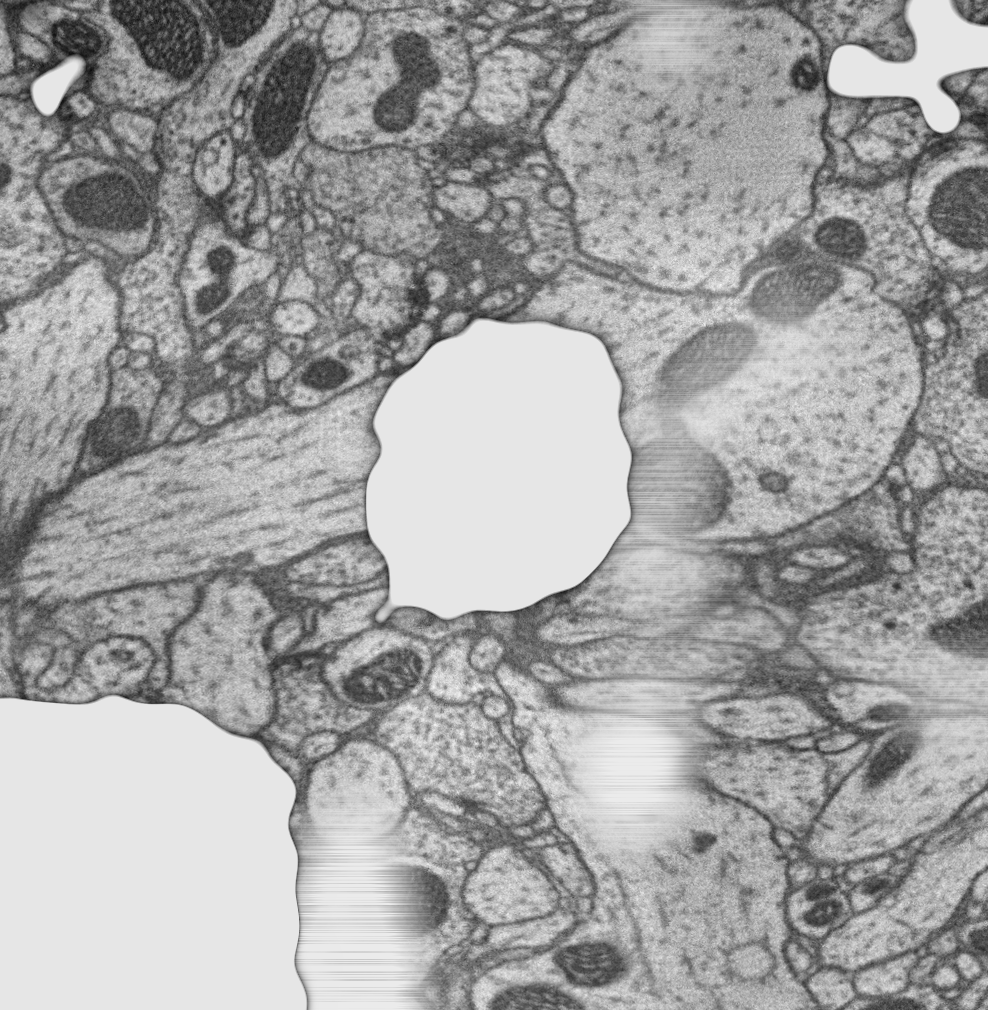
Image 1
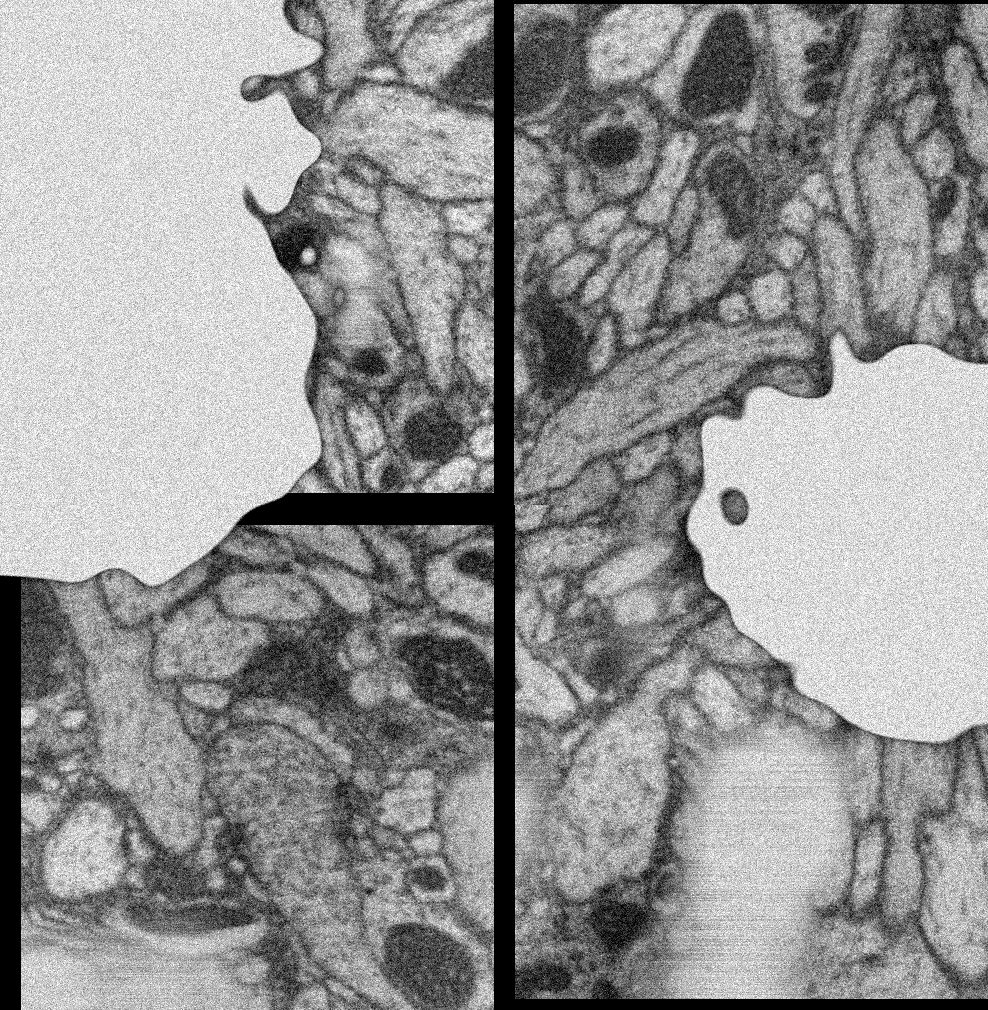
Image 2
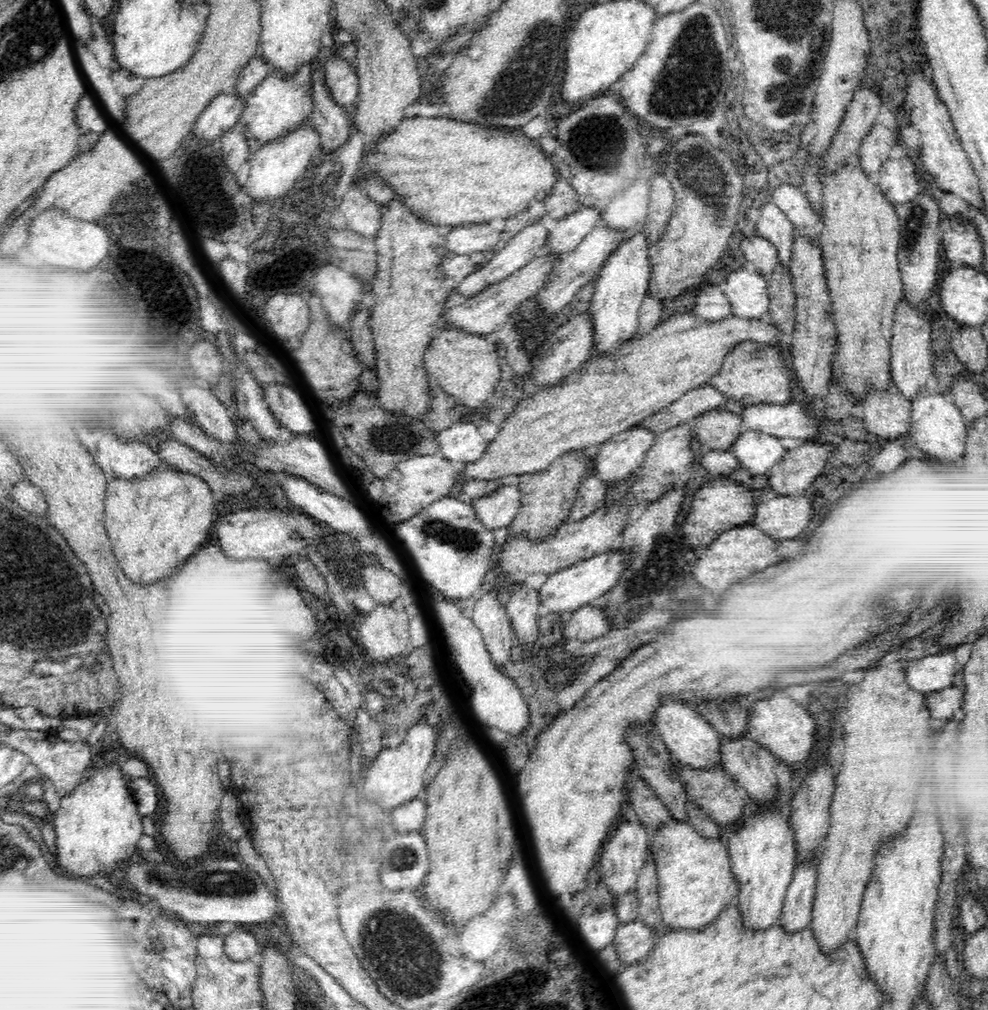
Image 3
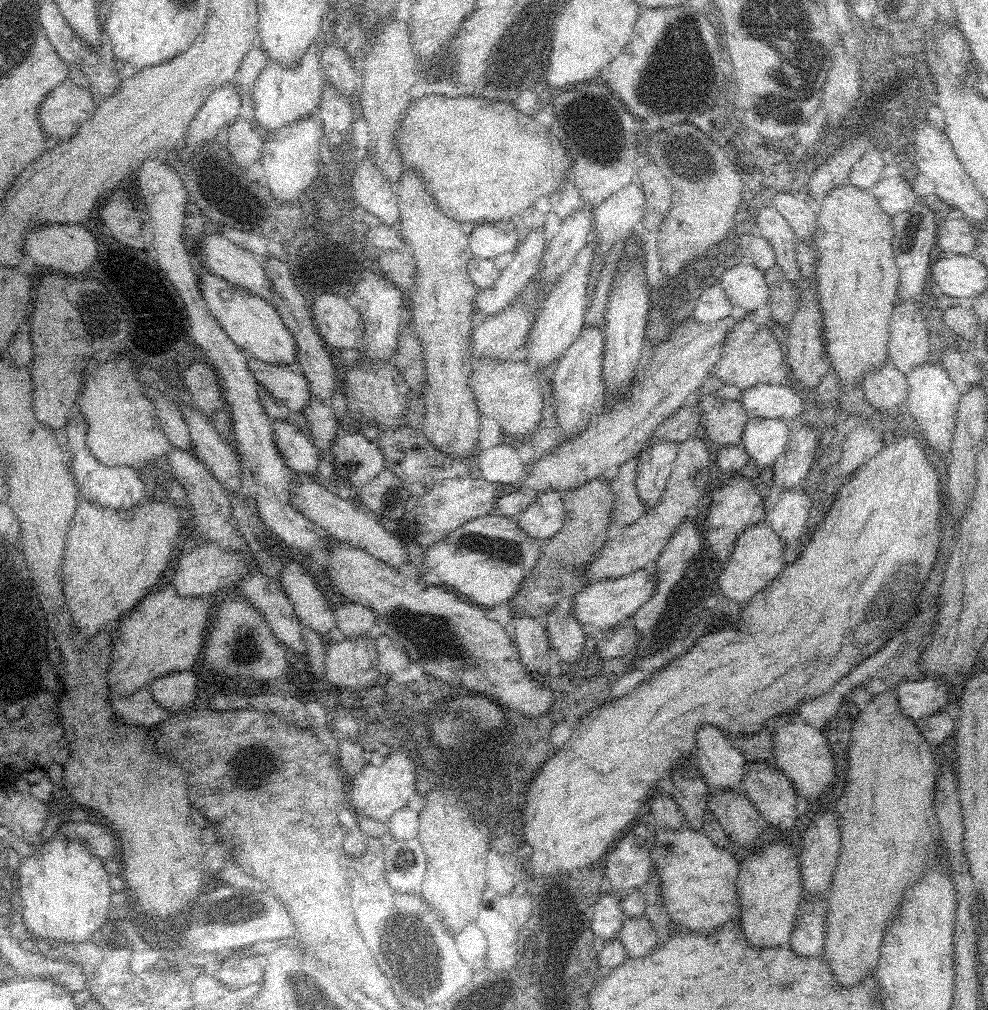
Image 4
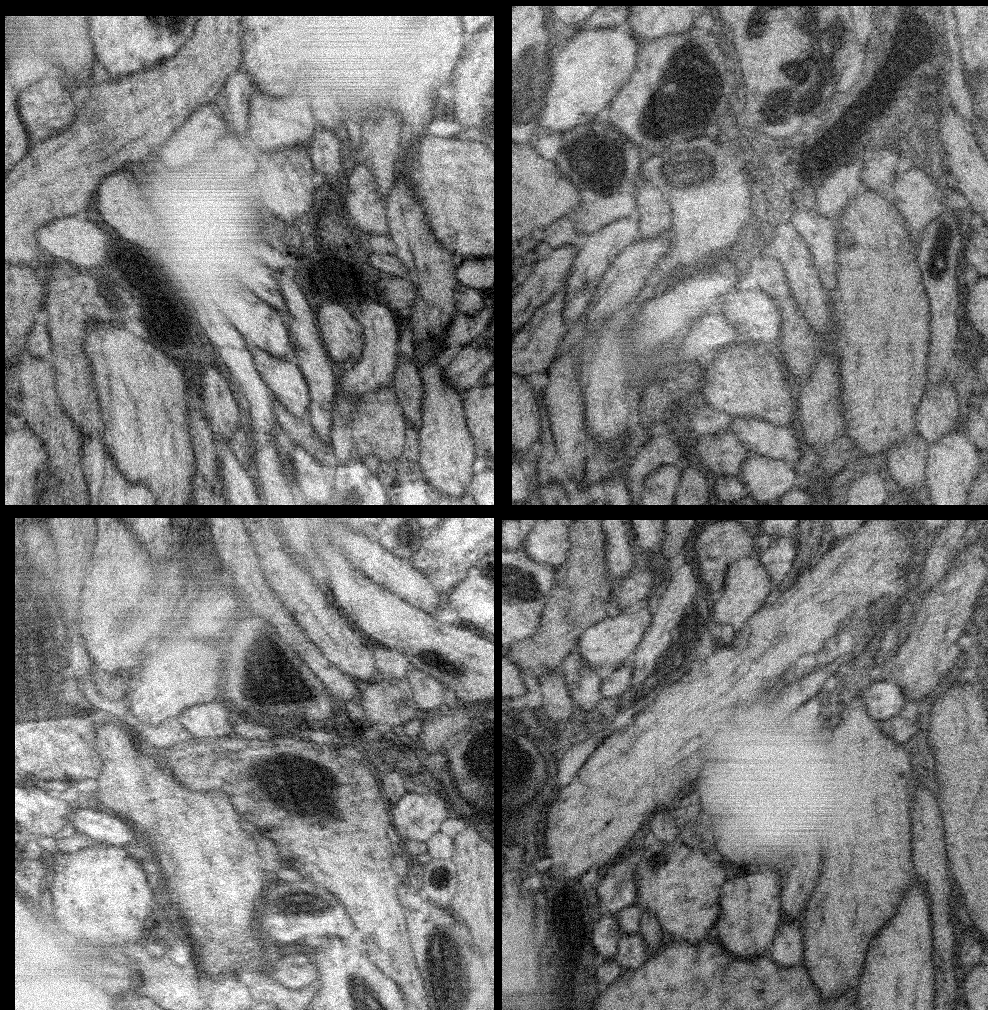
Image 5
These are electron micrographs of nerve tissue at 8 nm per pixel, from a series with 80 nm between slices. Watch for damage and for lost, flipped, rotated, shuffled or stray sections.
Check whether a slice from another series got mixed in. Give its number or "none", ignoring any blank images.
1

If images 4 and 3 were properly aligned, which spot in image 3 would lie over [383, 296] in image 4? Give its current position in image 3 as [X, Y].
[344, 293]

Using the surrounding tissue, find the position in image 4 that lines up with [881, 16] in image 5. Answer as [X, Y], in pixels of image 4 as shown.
[863, 49]

